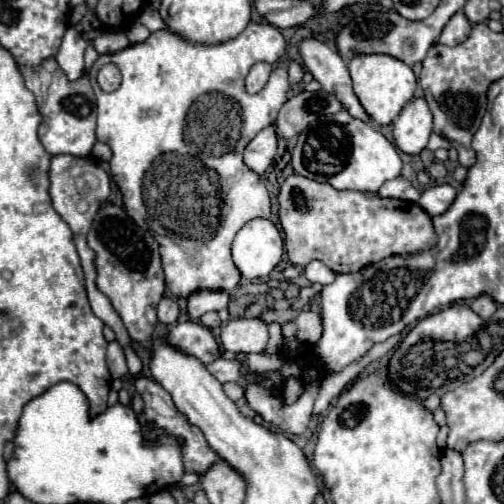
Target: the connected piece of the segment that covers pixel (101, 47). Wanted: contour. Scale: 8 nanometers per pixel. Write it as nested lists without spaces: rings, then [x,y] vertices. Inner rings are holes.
[[[104,32],[93,40],[93,44],[100,54],[117,53],[131,45],[124,32]]]

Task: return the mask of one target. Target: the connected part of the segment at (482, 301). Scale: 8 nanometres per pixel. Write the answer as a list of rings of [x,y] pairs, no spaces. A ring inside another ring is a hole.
[[[481,294],[481,296],[473,298],[473,302],[471,302],[469,306],[471,306],[471,310],[475,310],[481,318],[489,318],[489,316],[497,310],[495,300],[493,300],[491,296],[487,296],[487,294]]]

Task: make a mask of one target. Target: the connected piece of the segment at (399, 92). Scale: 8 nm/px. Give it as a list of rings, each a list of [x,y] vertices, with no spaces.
[[[357,54],[349,60],[349,72],[353,80],[353,90],[361,106],[367,110],[371,120],[379,126],[391,124],[399,116],[403,106],[413,98],[417,88],[413,70],[405,62],[387,54]]]

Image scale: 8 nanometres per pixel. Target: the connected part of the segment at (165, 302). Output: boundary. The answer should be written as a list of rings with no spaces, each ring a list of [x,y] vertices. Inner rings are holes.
[[[163,296],[161,302],[159,302],[159,306],[157,306],[157,318],[159,318],[159,322],[167,326],[167,324],[177,322],[177,316],[179,316],[177,302],[173,298],[169,298],[169,296]]]

